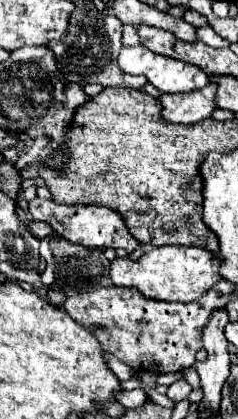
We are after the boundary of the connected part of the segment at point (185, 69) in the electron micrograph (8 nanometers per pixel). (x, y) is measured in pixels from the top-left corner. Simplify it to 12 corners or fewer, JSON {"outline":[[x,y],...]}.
{"outline":[[123,46],[119,68],[161,92],[209,84],[201,68]]}

